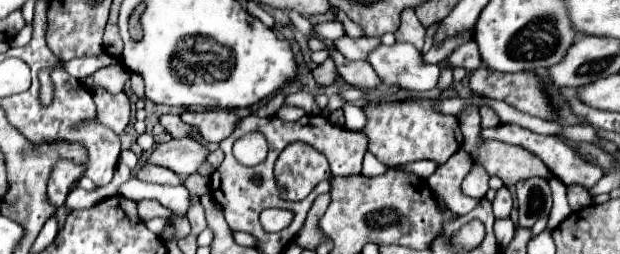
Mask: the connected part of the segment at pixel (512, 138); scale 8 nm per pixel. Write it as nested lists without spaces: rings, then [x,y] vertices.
[[[502,123],[502,125],[490,127],[490,129],[482,129],[480,131],[480,139],[484,139],[484,141],[486,139],[500,139],[500,141],[506,141],[506,143],[522,143],[522,147],[528,149],[528,151],[532,151],[534,155],[538,155],[544,161],[544,165],[550,169],[550,173],[554,177],[558,177],[566,187],[580,185],[584,189],[590,189],[592,185],[596,185],[602,179],[602,169],[600,167],[582,161],[582,157],[578,157],[568,145],[564,145],[554,135],[538,135],[538,133],[530,131],[530,129],[522,129],[518,125],[506,125],[506,123]]]

